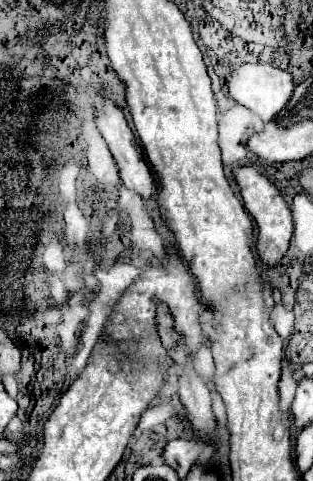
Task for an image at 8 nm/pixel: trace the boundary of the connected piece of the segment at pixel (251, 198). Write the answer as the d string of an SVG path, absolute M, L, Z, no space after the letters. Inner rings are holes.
M249 165L235 167L233 177L241 189L245 209L251 213L251 217L255 219L257 229L259 229L255 249L267 267L277 267L289 249L289 241L291 241L291 233L293 233L291 209L289 209L287 201L283 199L283 195L279 193L279 189L265 175L261 175L255 167L249 167Z

